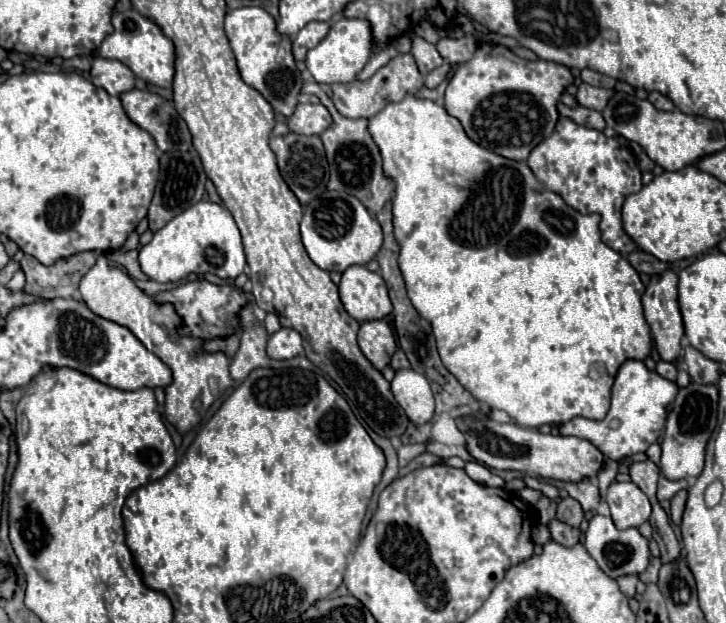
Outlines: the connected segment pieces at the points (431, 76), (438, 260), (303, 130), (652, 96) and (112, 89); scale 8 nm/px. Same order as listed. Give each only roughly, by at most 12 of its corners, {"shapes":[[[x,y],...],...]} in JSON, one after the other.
{"shapes":[[[450,65],[436,67],[428,73],[424,85],[436,87],[446,79]],[[408,93],[368,119],[444,367],[604,419],[644,285],[526,161]],[[322,103],[298,105],[288,129],[298,135],[320,135],[330,127]],[[658,91],[648,93],[648,101],[660,111],[674,111],[666,95]],[[102,57],[92,61],[96,87],[110,95],[134,89],[134,73],[124,63]]]}

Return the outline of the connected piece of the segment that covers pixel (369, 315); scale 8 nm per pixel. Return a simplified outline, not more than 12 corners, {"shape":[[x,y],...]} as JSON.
{"shape":[[362,265],[342,273],[338,289],[356,321],[392,311],[384,279]]}

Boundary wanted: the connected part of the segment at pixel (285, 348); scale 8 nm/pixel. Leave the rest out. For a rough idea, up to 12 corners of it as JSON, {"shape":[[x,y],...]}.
{"shape":[[282,327],[268,339],[272,359],[302,355],[302,337]]}

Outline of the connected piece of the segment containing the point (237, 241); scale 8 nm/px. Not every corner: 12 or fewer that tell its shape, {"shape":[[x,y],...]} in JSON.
{"shape":[[198,201],[140,247],[144,275],[234,279],[246,267],[230,211]]}

